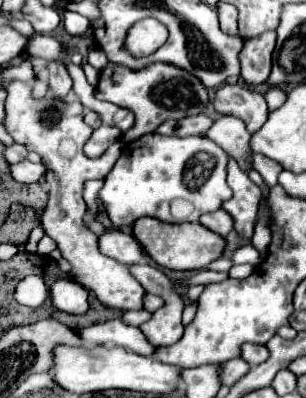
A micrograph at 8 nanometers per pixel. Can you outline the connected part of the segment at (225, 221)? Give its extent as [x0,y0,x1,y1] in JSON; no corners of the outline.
[199,209,233,235]

